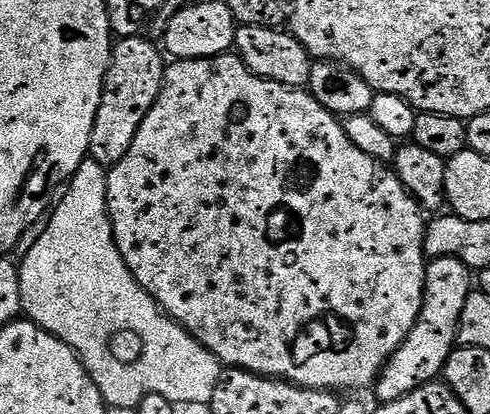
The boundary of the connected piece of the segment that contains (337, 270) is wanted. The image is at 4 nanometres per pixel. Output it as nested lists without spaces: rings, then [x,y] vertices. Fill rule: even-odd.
[[[237,54],[200,58],[199,60],[174,60],[167,63],[166,77],[162,83],[160,98],[156,98],[152,110],[148,110],[148,118],[144,118],[140,130],[136,130],[132,150],[128,150],[128,154],[124,154],[124,158],[120,158],[116,167],[109,169],[106,181],[108,182],[108,210],[110,211],[112,230],[116,238],[116,246],[120,250],[128,270],[132,270],[136,282],[157,302],[158,307],[167,316],[173,318],[177,324],[181,324],[183,328],[192,333],[217,360],[222,361],[223,365],[231,368],[242,368],[245,372],[255,372],[258,376],[273,376],[276,380],[287,380],[290,384],[300,385],[301,388],[317,388],[339,394],[345,394],[349,388],[369,389],[382,373],[382,367],[392,358],[394,351],[402,345],[404,338],[408,338],[408,334],[420,314],[424,290],[426,289],[426,266],[428,263],[426,255],[428,220],[427,217],[422,217],[424,215],[422,205],[411,196],[410,191],[400,182],[398,173],[394,171],[393,167],[387,166],[376,158],[368,158],[368,154],[364,154],[364,150],[352,146],[352,138],[348,138],[348,134],[342,129],[342,120],[324,106],[320,106],[320,102],[316,102],[316,98],[309,90],[289,88],[280,82],[260,78]],[[326,315],[335,316],[336,319],[342,320],[342,324],[325,324],[322,319]]]

